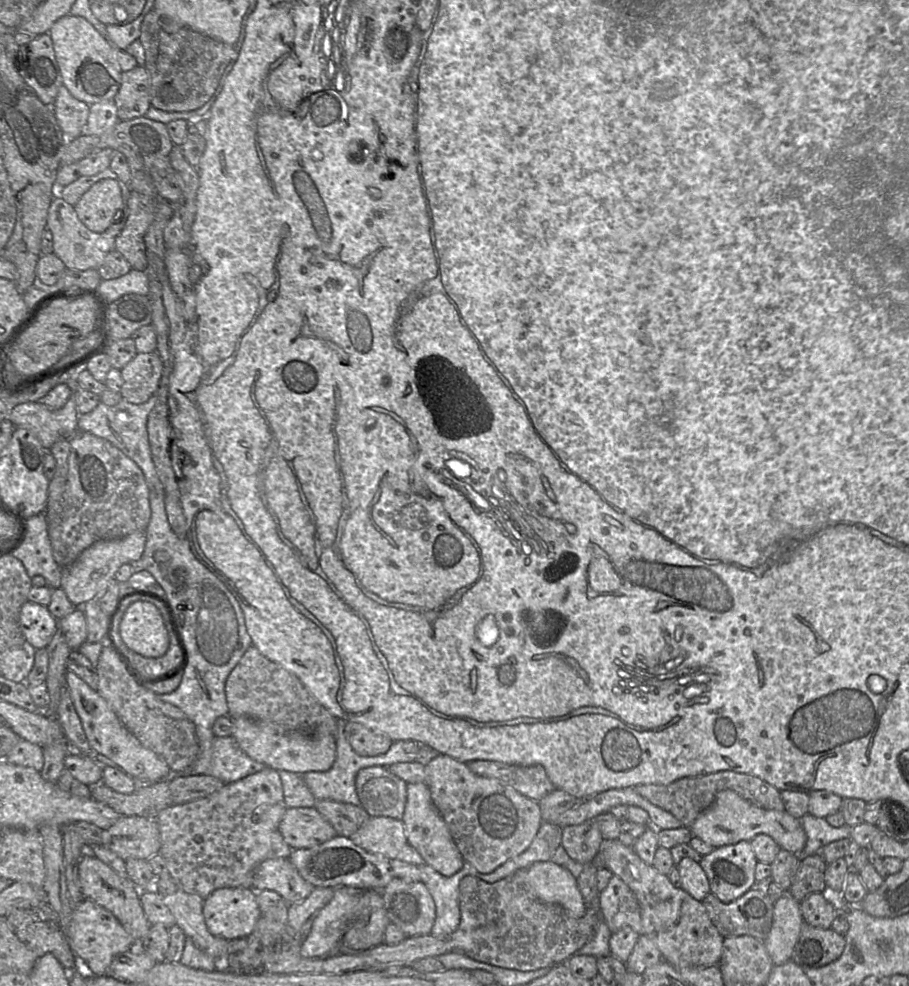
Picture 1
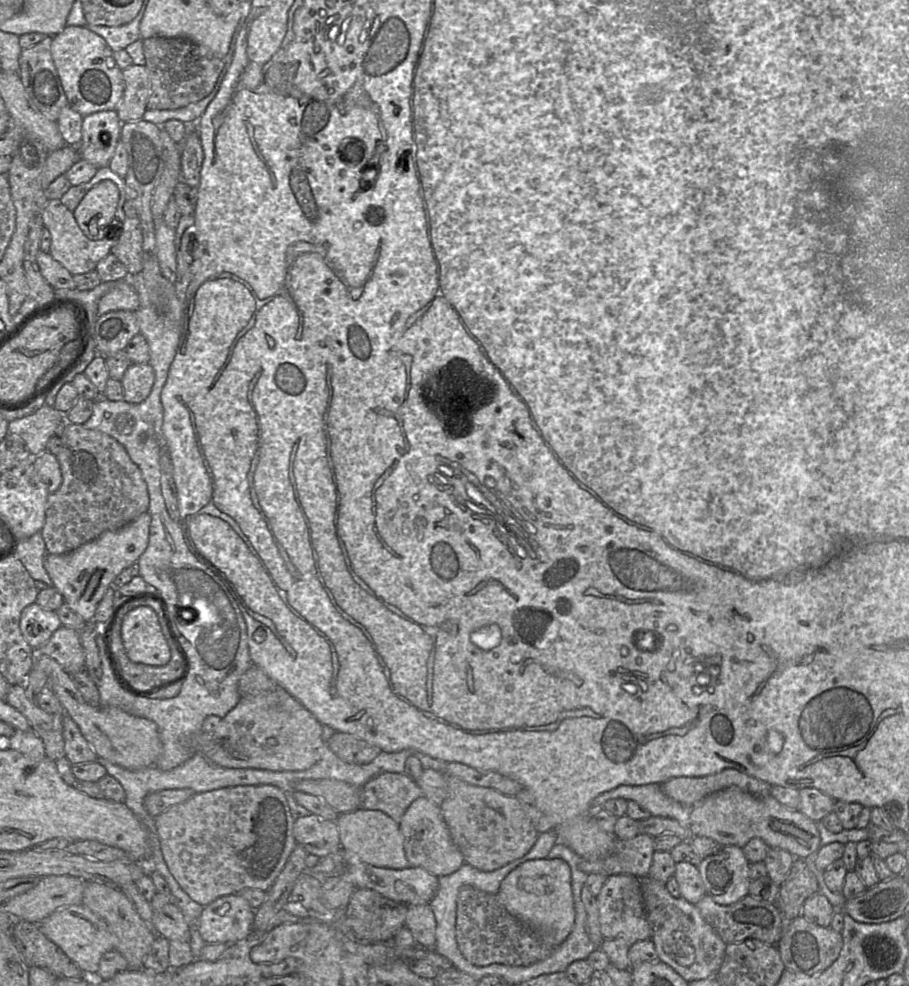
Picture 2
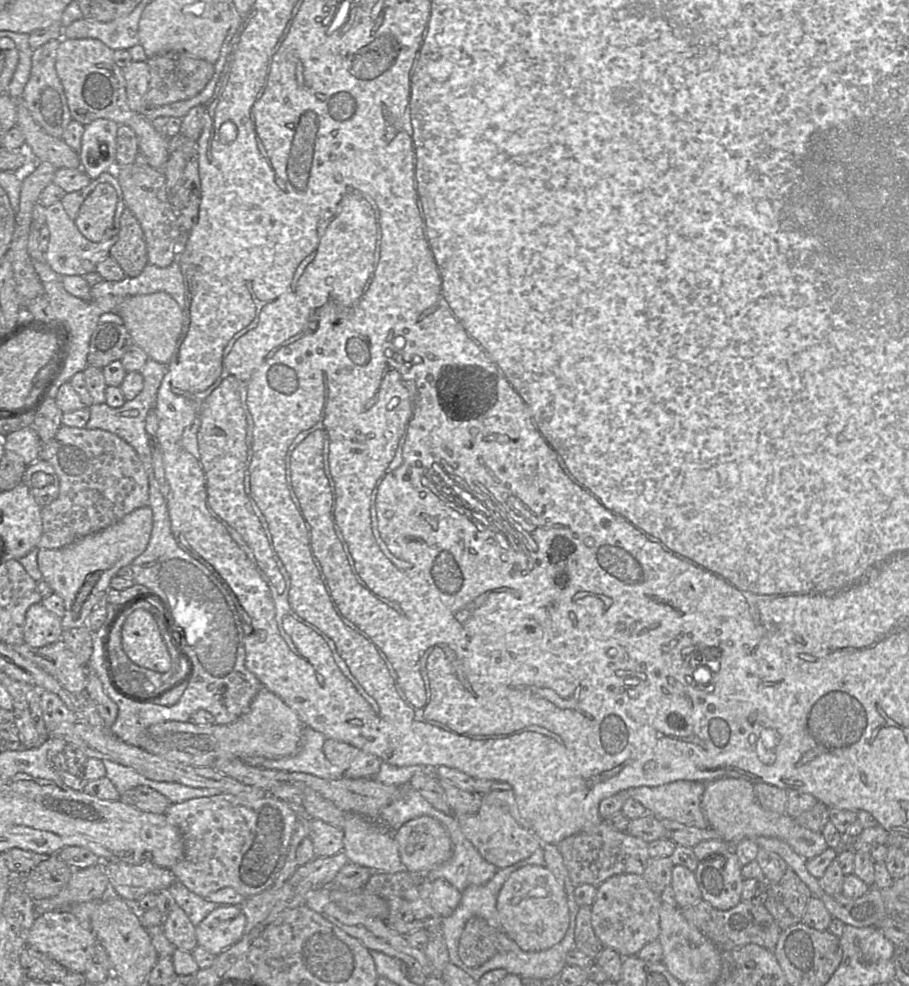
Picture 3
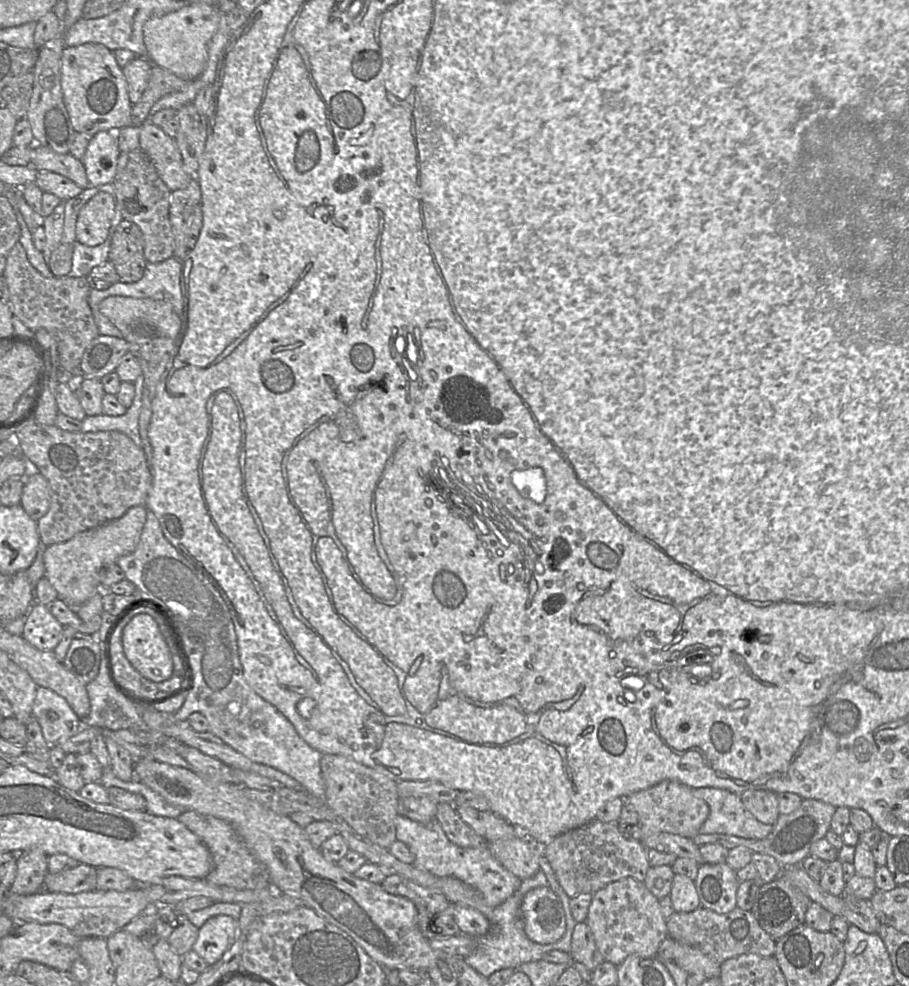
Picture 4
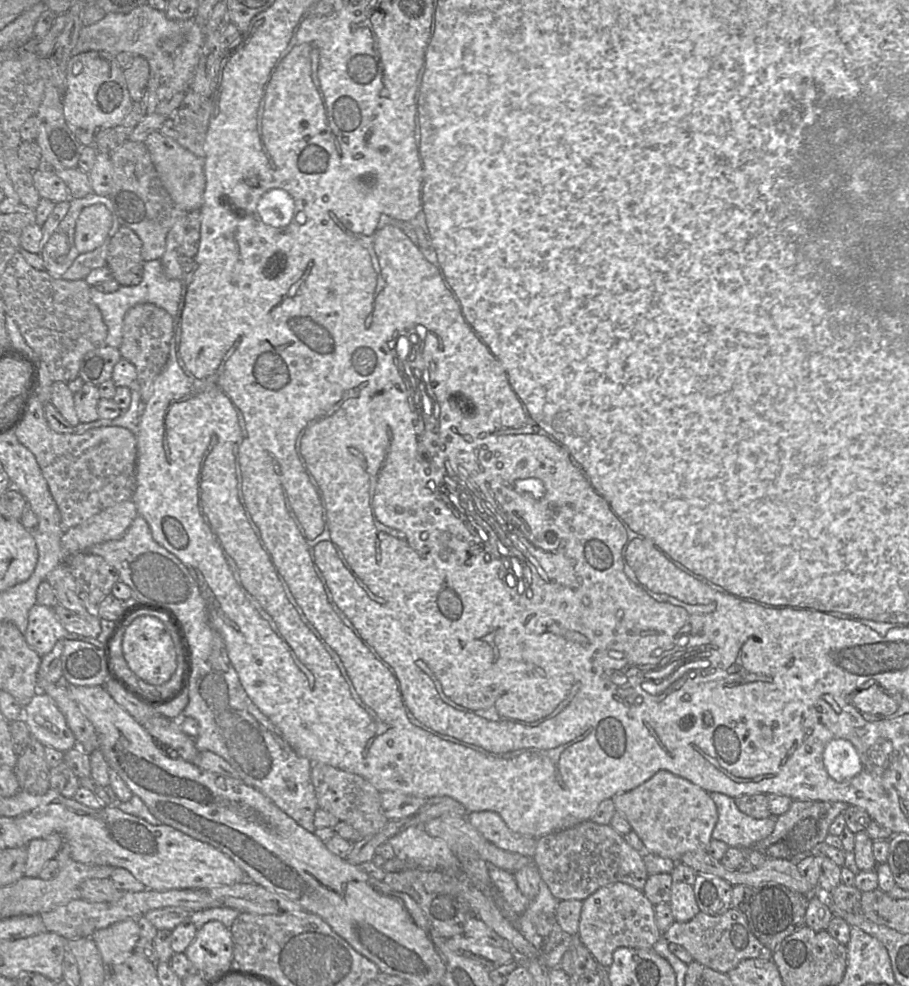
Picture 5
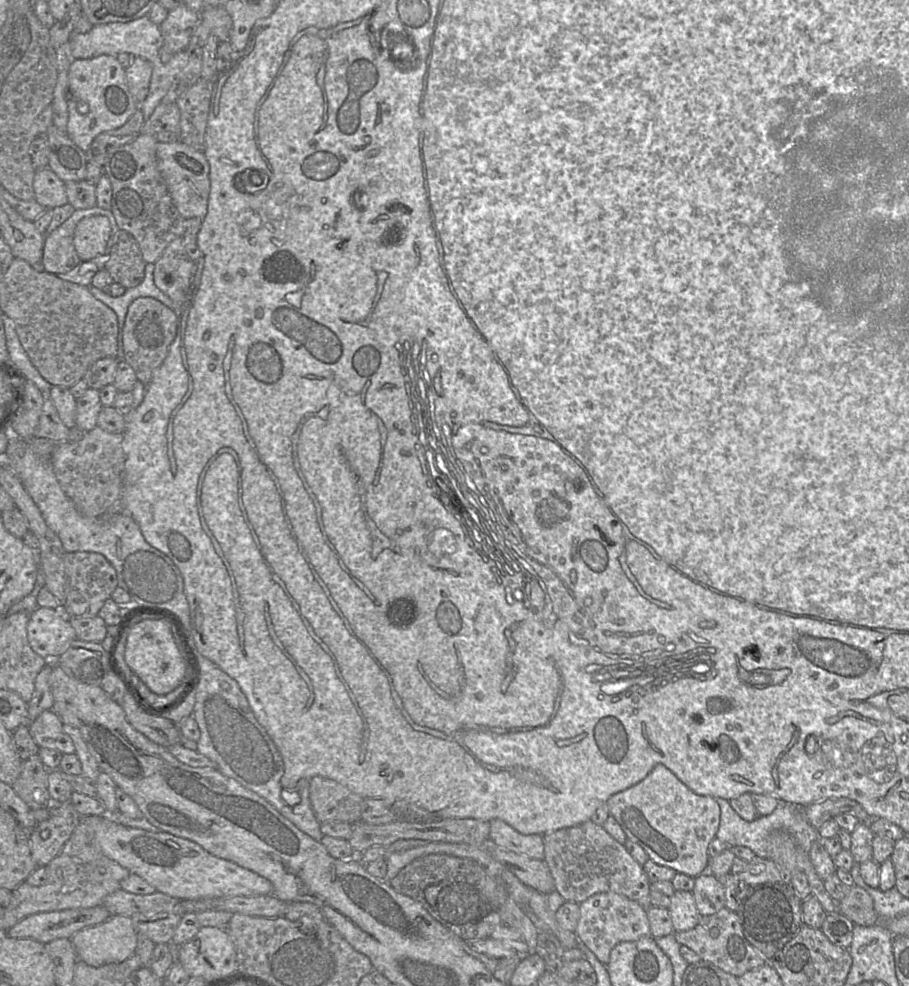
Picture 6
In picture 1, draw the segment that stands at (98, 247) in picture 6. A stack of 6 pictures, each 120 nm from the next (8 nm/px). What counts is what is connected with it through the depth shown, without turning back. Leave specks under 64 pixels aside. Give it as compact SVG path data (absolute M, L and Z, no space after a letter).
M102 179L93 184L74 206L79 220L92 232L103 233L114 223L119 223L123 214L122 193L113 179Z

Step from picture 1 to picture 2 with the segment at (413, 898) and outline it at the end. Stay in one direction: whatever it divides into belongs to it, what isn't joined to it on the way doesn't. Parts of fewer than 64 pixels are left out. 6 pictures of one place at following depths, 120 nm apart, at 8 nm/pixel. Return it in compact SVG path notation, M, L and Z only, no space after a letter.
M429 904L408 905L404 927L411 931L417 946L434 949L436 921Z

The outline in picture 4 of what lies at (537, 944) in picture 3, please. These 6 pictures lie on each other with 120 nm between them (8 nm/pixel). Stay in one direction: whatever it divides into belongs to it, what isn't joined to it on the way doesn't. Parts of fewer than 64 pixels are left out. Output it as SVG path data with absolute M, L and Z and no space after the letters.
M547 886L528 891L520 906L526 936L538 944L550 944L565 933L566 920L561 900Z

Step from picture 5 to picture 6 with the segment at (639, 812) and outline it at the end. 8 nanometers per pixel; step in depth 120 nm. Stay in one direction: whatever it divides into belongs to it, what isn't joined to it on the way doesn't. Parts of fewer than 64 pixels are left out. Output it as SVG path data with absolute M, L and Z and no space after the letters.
M657 764L640 782L610 796L606 804L627 839L640 845L655 863L694 878L708 872L708 847L721 815L713 797L696 794L666 766Z

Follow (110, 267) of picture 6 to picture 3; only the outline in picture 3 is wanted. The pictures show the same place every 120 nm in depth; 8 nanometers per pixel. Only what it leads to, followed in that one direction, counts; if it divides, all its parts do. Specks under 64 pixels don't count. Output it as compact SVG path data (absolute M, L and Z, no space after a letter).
M127 207L120 218L118 240L111 247L110 256L119 264L127 277L139 276L148 264L143 230Z

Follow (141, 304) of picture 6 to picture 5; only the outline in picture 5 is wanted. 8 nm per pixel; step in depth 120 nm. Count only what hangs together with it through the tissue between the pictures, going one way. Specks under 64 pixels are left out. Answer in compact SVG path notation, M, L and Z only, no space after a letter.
M141 303L130 308L124 317L123 337L119 347L123 358L136 368L137 381L141 388L141 399L145 404L153 393L154 380L164 368L170 352L174 334L174 318L164 309L151 303Z

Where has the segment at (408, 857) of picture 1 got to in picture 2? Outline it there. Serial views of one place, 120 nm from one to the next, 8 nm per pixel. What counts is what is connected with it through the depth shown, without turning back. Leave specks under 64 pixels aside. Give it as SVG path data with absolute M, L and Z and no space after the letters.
M378 810L355 811L338 815L335 820L340 847L355 853L362 861L376 867L404 869L409 867L400 826L387 814Z

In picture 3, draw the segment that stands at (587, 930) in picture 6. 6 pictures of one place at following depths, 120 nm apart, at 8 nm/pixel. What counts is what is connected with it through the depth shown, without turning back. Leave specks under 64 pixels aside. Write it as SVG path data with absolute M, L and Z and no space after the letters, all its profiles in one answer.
M613 875L597 886L591 905L594 933L603 947L615 950L623 958L636 956L644 945L658 940L661 904L660 895L650 889L642 875Z

